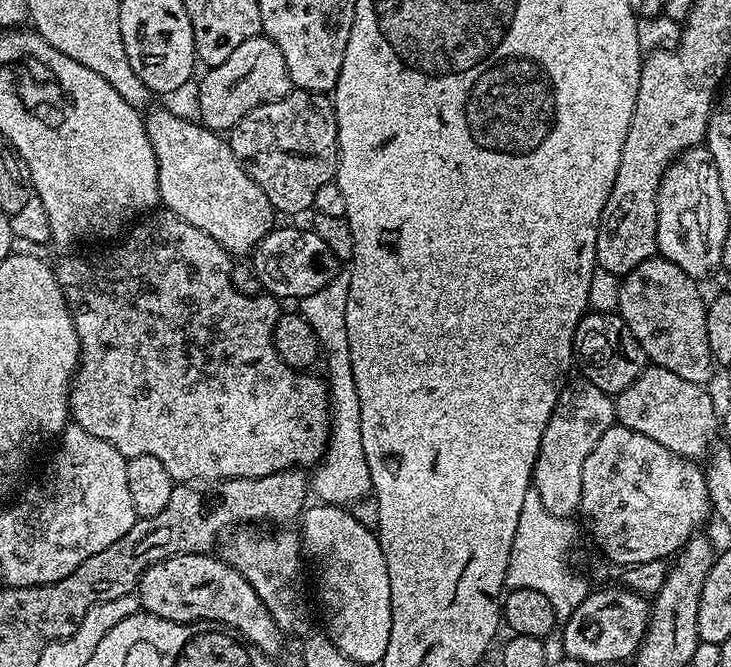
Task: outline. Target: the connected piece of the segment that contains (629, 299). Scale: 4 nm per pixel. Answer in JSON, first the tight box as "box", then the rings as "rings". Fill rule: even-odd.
{"box":[618,258,714,385],"rings":[[[663,258],[647,260],[621,279],[618,314],[655,367],[670,370],[670,374],[678,374],[686,382],[707,385],[714,371],[710,342],[706,342],[708,309],[696,284],[674,262]]]}

